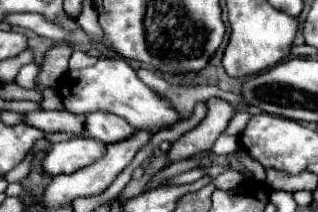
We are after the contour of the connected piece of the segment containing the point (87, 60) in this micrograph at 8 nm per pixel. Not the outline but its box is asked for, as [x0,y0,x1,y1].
[69,50,97,70]

